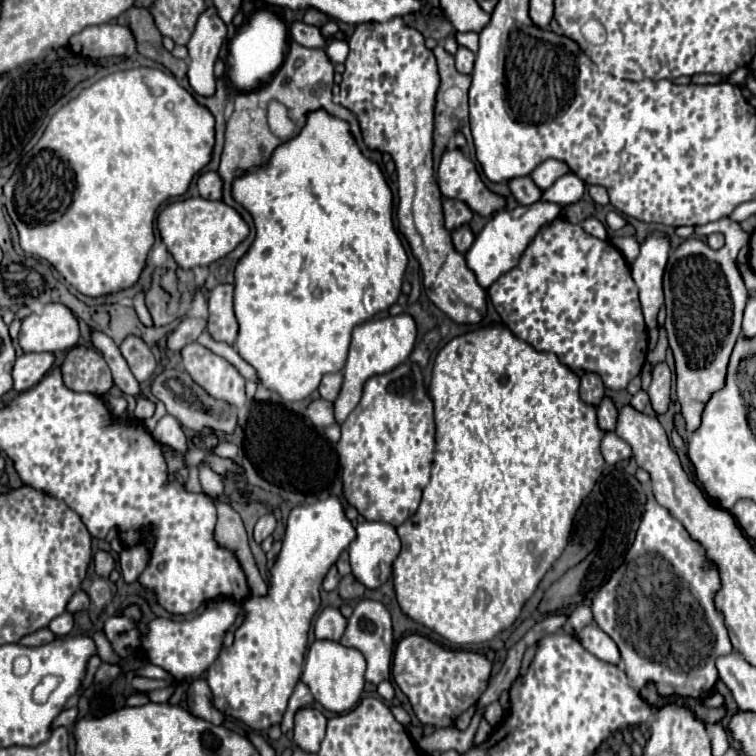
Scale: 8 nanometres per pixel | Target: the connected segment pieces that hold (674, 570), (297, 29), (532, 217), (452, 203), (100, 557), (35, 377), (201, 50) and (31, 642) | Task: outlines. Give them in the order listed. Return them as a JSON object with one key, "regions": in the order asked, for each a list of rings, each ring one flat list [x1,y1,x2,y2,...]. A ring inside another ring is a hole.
{"regions":[[[649,491,643,519,639,523,635,541,625,555,625,561,611,573,609,581,591,601,595,623,617,643,621,651,631,687,641,691,647,683,653,683,661,697,693,697,709,709,723,705,723,695,713,691,715,683,719,681,715,659,729,655,733,645,729,641,723,613,715,607,715,595,719,589,719,571,715,563,707,559,703,545,691,539,681,521,677,521,665,507,661,507]],[[303,21,289,23,289,37,303,47,325,47,325,37,319,33,319,27,307,25]],[[533,203,529,207,525,205,517,205,511,211,499,211,481,231,481,235,475,239,475,243,471,245,471,249,465,253,465,261,467,267,475,273,479,285,483,289,489,289,493,281,497,281,497,277,501,277,501,273,507,273,509,269,513,269,513,265,517,265,517,257,521,257,521,253,525,251,525,245,529,245,529,241,533,239,533,233,537,233,537,229,541,229,541,225,545,225,545,221,553,221,557,219,561,213,561,207,555,203]],[[443,199,443,213,445,213,445,229,447,231,467,225,473,217,473,211,469,209,469,205,459,199]],[[97,551,95,557,93,557,93,561,95,561,95,573,101,575,101,577,109,577,109,573,111,573,113,567,115,567,111,555,105,553,105,551]],[[23,353,17,357,15,367,13,367,13,389,15,391,25,391,37,385,41,377,53,367,55,355,53,353]],[[207,7,197,21,197,27,187,43,189,49,189,85,199,95,213,95,215,93,215,73,213,65,227,35,227,25,217,15,215,7]],[[39,629,27,637,23,637,19,643,21,645,27,645,27,647,35,647,35,645,45,645,45,643,51,643,55,639,55,633,51,629]]]}

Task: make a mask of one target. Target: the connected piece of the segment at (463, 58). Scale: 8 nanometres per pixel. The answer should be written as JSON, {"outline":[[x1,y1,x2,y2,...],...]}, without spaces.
{"outline":[[459,47,459,51,455,53,455,67,457,67,457,71,465,73,465,75,471,75,473,61,475,61,475,55,469,49]]}

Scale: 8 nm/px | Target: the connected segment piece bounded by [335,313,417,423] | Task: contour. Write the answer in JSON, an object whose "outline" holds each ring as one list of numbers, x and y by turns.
{"outline":[[401,313,395,317,387,317,387,319,375,319,375,321,365,321,363,325,357,325,353,329,353,339,351,339,351,349,349,349,349,359,347,365,343,369,343,389,335,401,335,413,337,413,337,423,345,421,345,417,355,409,355,405,361,399,363,393,363,385,369,377,373,375,381,375,387,373,391,369,395,369,397,365,401,365,409,353,415,347,415,337,417,337,417,329,415,329,415,321,411,319,411,315]]}

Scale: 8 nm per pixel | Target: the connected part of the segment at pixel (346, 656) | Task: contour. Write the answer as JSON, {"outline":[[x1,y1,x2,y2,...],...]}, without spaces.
{"outline":[[315,641,309,647,301,681,309,687,315,701,321,703,327,711,347,713,361,699,365,687,363,675,365,675,365,659,361,657,361,653,357,653,357,649,343,647,337,641]]}

